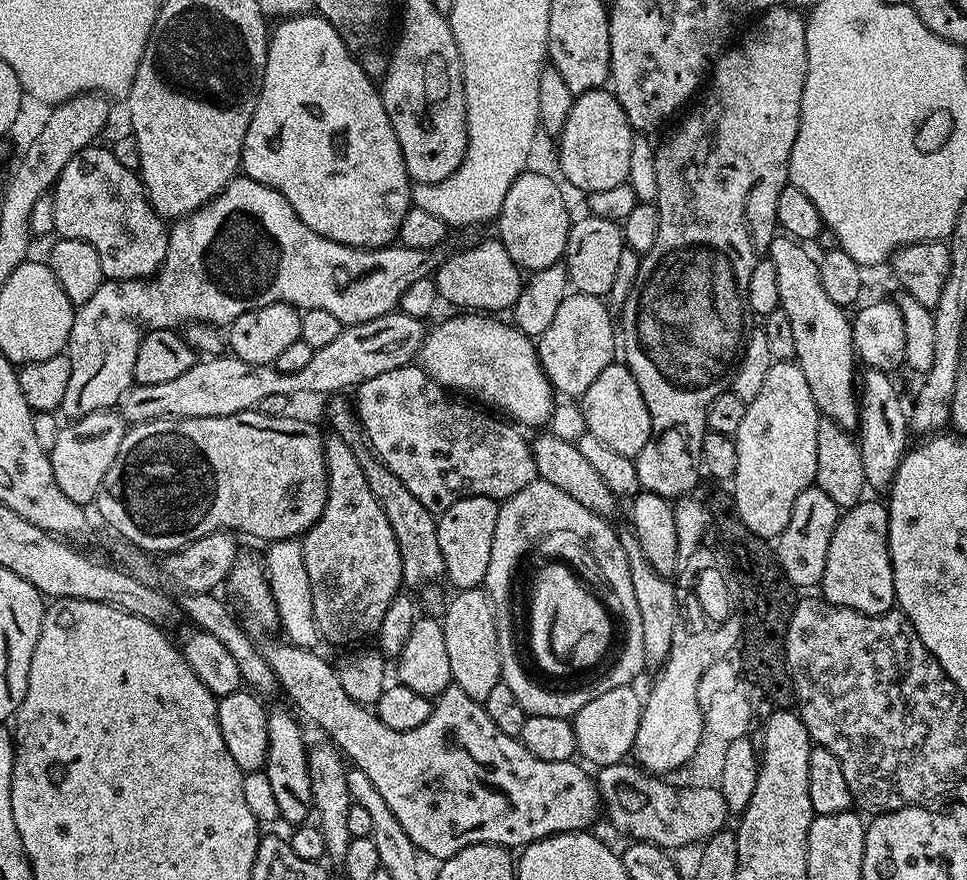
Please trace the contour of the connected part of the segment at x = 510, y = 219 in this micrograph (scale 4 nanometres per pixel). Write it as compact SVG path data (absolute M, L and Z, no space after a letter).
M525 170L521 176L514 178L514 186L510 186L506 193L506 202L502 202L498 217L498 239L506 246L506 254L514 258L521 270L529 273L554 266L564 259L570 215L564 205L564 192L556 183L555 179L545 174Z

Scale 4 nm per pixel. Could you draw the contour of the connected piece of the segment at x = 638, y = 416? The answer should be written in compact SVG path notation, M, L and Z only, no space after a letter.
M613 362L594 378L590 390L582 397L585 426L594 438L606 442L618 454L635 457L646 446L652 433L650 410L646 410L646 402L642 398L642 390L638 390L638 382L634 382L634 374L630 374L628 365L623 362Z

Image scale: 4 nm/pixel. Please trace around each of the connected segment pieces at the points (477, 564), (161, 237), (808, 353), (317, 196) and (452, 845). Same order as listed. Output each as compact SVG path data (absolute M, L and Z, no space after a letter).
M464 496L454 502L448 509L439 513L436 525L438 526L438 547L442 549L444 576L453 584L453 589L479 588L486 578L486 565L490 563L490 546L494 542L494 522L498 522L500 504L485 496Z
M89 146L74 154L51 189L55 235L90 242L98 250L105 280L147 280L156 274L166 258L165 217L153 210L139 175L122 166L107 147L96 147Z
M777 234L768 247L768 256L774 262L774 274L778 278L778 298L780 308L790 318L790 331L794 334L795 363L799 364L802 374L806 374L806 383L810 385L810 394L814 394L816 409L821 417L833 420L838 426L852 430L860 422L860 402L858 399L858 372L854 370L857 356L853 351L849 313L839 308L826 294L822 287L822 277L818 275L818 260L811 251L807 252L801 241L792 239L787 234Z
M305 14L302 16L289 16L281 19L280 24L271 29L268 37L268 57L264 81L260 87L260 97L254 110L254 118L250 118L250 126L246 130L244 149L240 155L243 175L262 182L282 194L290 206L318 234L330 238L347 248L386 248L399 237L400 227L406 218L409 208L412 207L412 186L414 181L408 177L406 162L402 154L402 146L398 146L398 134L394 134L394 126L386 114L386 106L380 97L379 87L374 83L373 77L366 74L360 65L359 59L349 50L346 42L338 34L338 30L329 20L319 14Z
M268 640L265 644L261 643L259 649L266 658L270 670L274 670L279 689L282 692L284 690L285 694L292 699L293 705L291 704L291 707L305 721L308 719L310 723L317 724L329 736L325 737L347 757L351 767L362 770L362 774L366 774L366 778L370 778L370 782L374 782L374 787L377 788L378 794L382 794L383 800L386 801L386 806L390 806L394 818L398 818L398 822L402 822L402 830L406 830L406 838L410 838L410 842L414 842L416 849L423 853L425 857L433 856L436 862L443 862L449 860L454 854L458 854L458 850L462 850L466 846L478 846L479 844L497 844L509 850L520 850L527 845L533 844L534 841L552 836L556 832L585 831L589 826L592 826L588 824L595 822L596 815L598 817L601 815L600 791L596 789L596 781L590 775L590 772L588 776L587 770L589 771L589 769L587 767L584 767L585 769L579 768L575 759L559 760L558 762L539 760L537 756L530 754L530 750L526 750L526 746L520 743L517 737L510 734L502 734L502 730L498 730L498 726L494 726L494 722L490 722L490 714L486 714L481 701L470 699L466 694L466 690L462 690L454 683L449 684L446 690L442 690L439 696L435 697L430 718L426 718L426 722L422 722L422 726L414 726L414 730L399 732L398 730L390 730L390 726L386 726L386 722L382 722L371 707L359 704L354 698L350 698L350 694L346 694L346 690L342 690L342 682L338 682L338 674L335 667L331 663L327 664L316 653L316 650L299 648L297 644L289 644L287 642L279 644L276 640Z

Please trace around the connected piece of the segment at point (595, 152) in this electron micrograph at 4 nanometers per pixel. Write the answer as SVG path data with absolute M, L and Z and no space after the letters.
M607 87L595 88L575 97L564 129L558 135L558 151L561 177L568 179L581 194L610 190L610 186L629 183L628 175L632 172L632 139L634 133L626 118L626 110L618 102L618 98Z

